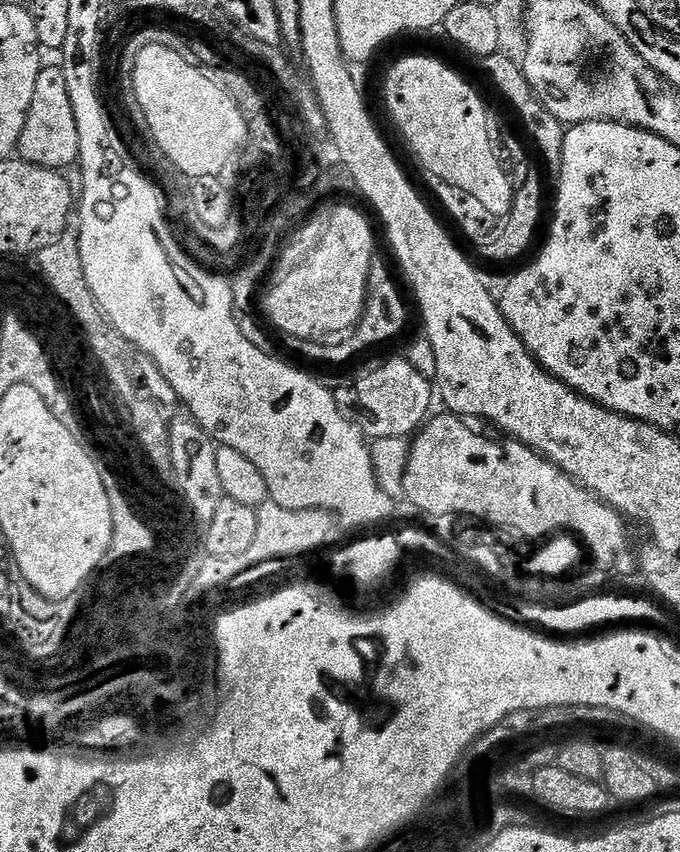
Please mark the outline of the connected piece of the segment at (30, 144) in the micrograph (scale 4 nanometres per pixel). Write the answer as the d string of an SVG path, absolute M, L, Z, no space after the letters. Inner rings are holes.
M41 67L38 86L34 90L32 108L28 111L26 126L20 135L19 159L43 168L68 170L80 158L78 118L71 102L65 69Z

